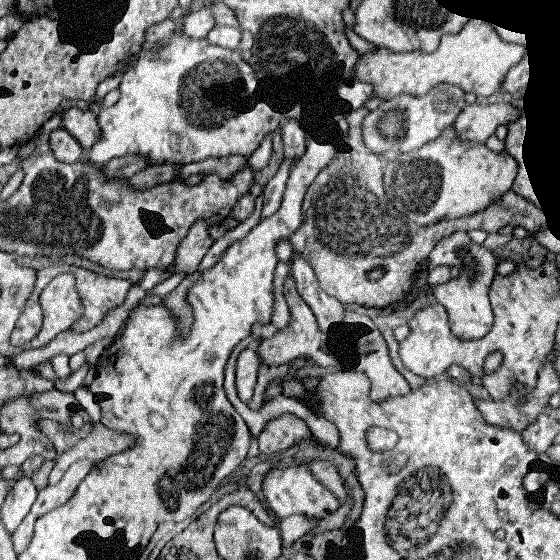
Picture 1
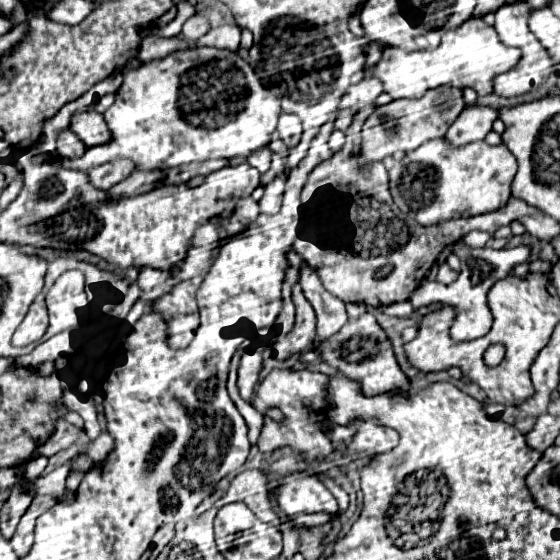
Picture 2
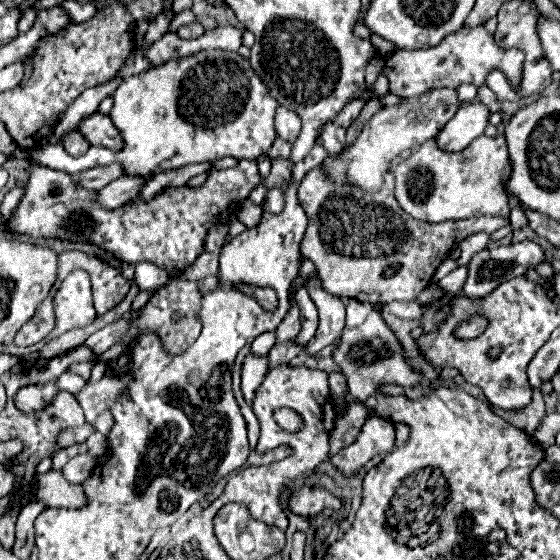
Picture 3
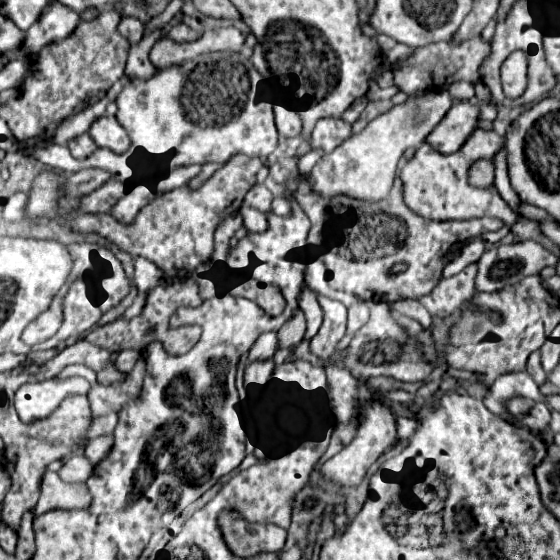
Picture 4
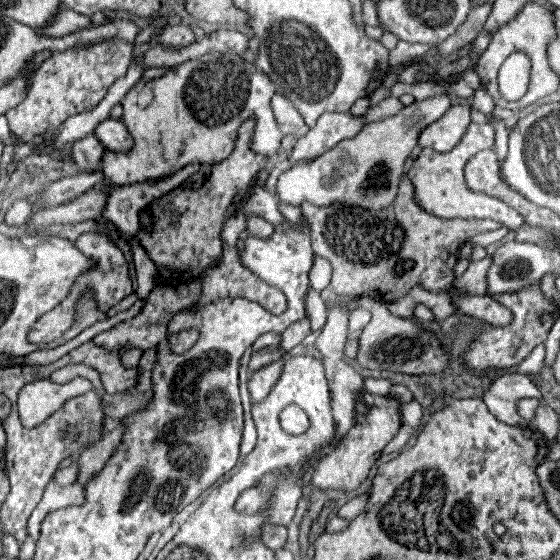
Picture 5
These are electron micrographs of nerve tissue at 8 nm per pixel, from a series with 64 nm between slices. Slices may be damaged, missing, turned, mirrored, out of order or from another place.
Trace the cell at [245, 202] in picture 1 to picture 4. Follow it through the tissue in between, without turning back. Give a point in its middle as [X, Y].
[255, 220]

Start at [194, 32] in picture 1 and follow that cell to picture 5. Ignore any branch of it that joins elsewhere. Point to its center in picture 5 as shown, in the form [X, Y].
[178, 35]

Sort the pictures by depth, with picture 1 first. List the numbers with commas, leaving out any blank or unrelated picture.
1, 2, 3, 4, 5

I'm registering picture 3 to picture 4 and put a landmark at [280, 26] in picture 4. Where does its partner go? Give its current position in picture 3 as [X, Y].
[280, 26]

